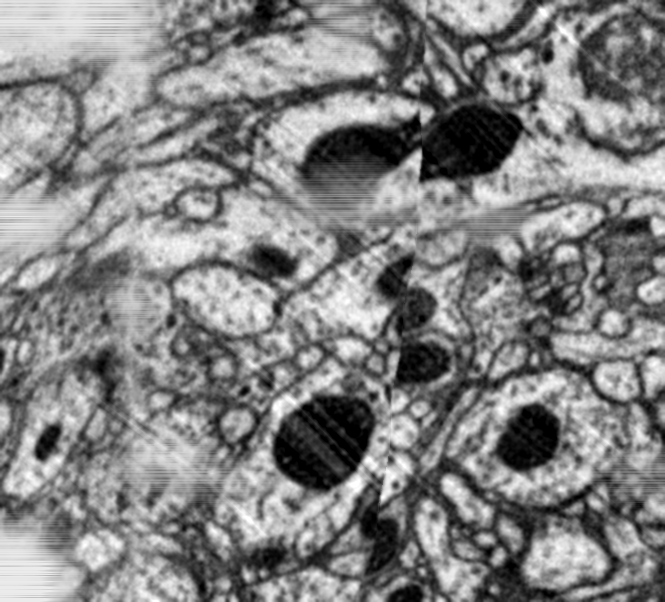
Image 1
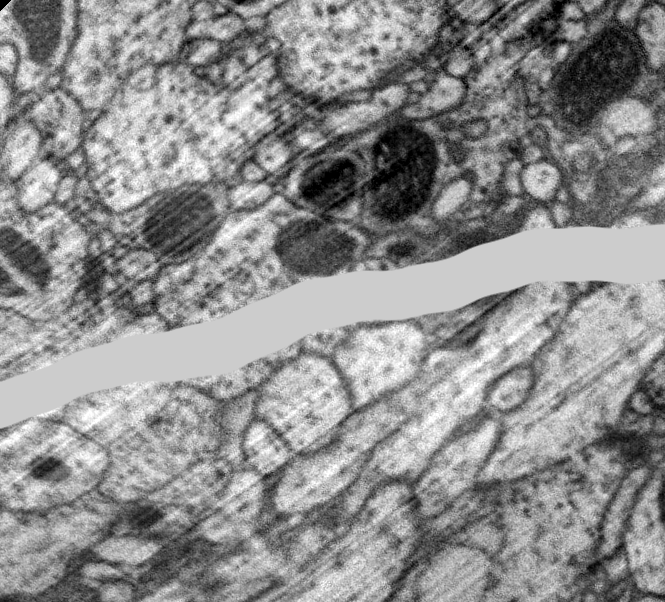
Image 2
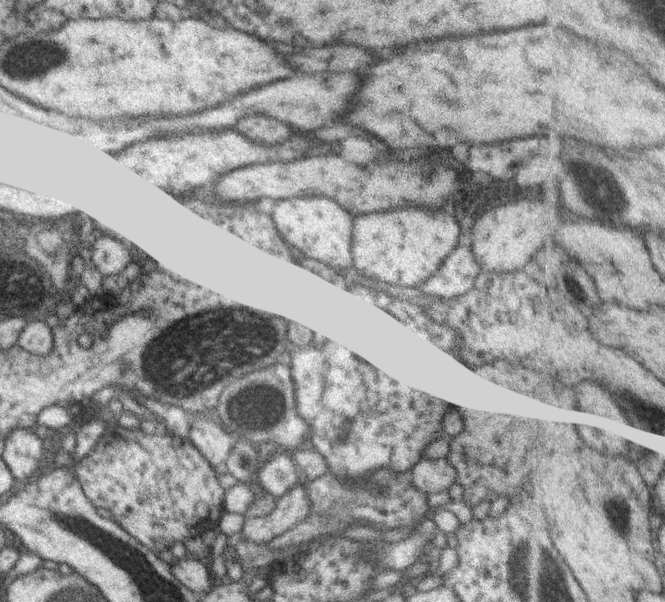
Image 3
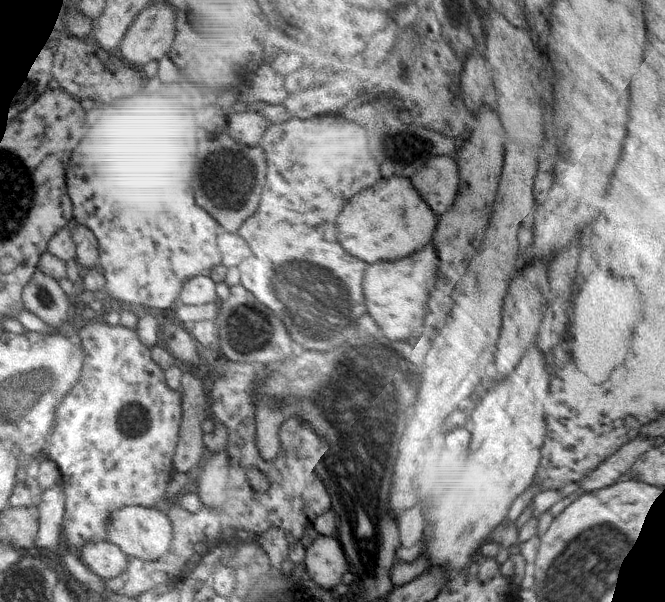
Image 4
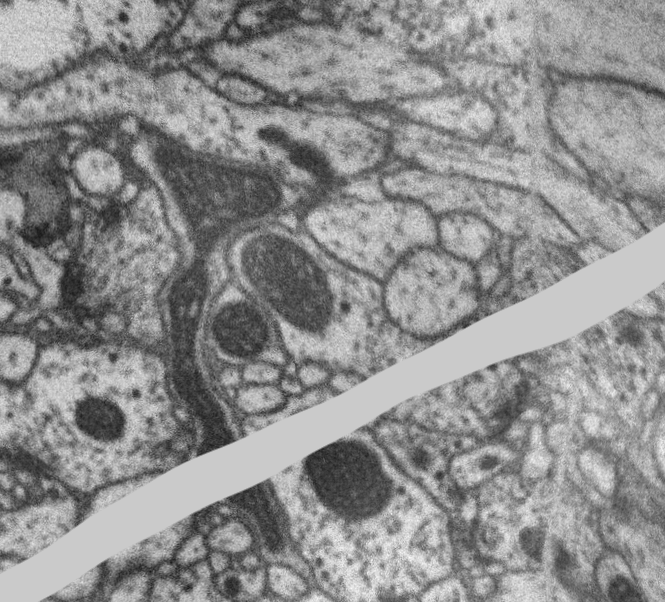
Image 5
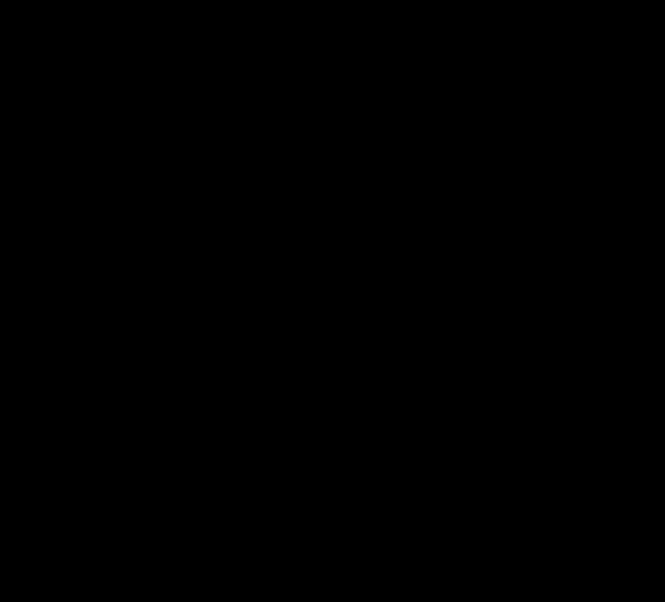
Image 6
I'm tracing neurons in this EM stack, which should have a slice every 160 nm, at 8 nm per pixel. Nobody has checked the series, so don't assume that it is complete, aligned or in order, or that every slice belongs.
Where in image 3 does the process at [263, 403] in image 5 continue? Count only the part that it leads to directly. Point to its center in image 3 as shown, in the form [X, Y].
[278, 476]

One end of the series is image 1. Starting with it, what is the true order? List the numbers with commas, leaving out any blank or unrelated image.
1, 5, 4, 2, 3

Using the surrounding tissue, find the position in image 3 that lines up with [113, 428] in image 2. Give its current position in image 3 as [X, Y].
[564, 385]

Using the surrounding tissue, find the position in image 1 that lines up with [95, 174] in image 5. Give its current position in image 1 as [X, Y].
[558, 232]

